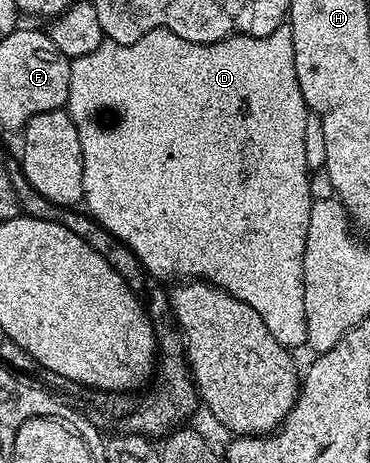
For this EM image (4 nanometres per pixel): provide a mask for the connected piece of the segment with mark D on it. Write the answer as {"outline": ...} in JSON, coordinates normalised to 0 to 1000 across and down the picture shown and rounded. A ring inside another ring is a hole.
{"outline":[[[768,56],[768,58],[762,58],[762,60],[751,60],[751,63],[749,63],[749,65],[738,65],[738,73],[727,73],[727,76],[724,76],[724,78],[619,78],[619,80],[614,80],[614,84],[608,84],[608,86],[600,86],[600,89],[597,89],[597,91],[576,91],[576,93],[573,93],[573,95],[546,95],[546,93],[543,93],[543,91],[511,91],[511,89],[508,89],[508,86],[503,86],[503,84],[500,84],[500,82],[489,82],[489,80],[486,80],[486,78],[481,78],[481,76],[478,76],[478,73],[468,73],[468,71],[465,71],[465,69],[462,69],[462,67],[457,67],[457,65],[454,65],[454,60],[419,60],[419,63],[416,63],[416,65],[411,65],[411,67],[408,67],[408,69],[405,69],[405,71],[403,71],[403,73],[392,73],[392,76],[389,76],[389,78],[386,78],[386,80],[384,80],[384,82],[381,82],[381,84],[378,84],[378,86],[373,86],[373,89],[370,89],[370,91],[359,91],[359,93],[357,93],[357,95],[303,95],[303,93],[297,93],[297,91],[281,91],[281,93],[273,93],[273,95],[268,95],[268,97],[265,97],[265,99],[262,99],[262,108],[251,108],[251,110],[249,110],[249,112],[243,112],[243,114],[241,114],[241,117],[230,117],[230,119],[227,119],[227,121],[205,121],[205,123],[200,123],[200,127],[195,127],[195,130],[192,130],[192,158],[189,158],[189,160],[186,160],[186,212],[184,212],[184,214],[181,214],[181,220],[178,220],[178,227],[176,227],[176,240],[181,240],[181,244],[186,244],[186,246],[189,246],[189,251],[192,251],[192,261],[195,261],[195,263],[197,263],[197,272],[208,272],[208,289],[211,289],[211,292],[214,292],[214,296],[216,296],[216,298],[219,298],[219,333],[222,333],[222,335],[224,335],[224,430],[222,430],[222,438],[224,438],[224,441],[227,441],[227,443],[230,443],[230,449],[232,449],[232,456],[235,456],[235,458],[238,458],[238,460],[243,460],[243,464],[246,464],[246,467],[249,467],[249,469],[251,469],[251,475],[254,475],[254,482],[257,482],[257,484],[259,484],[259,486],[265,486],[265,490],[268,490],[268,484],[270,484],[270,488],[273,488],[273,490],[278,490],[278,492],[281,492],[281,497],[284,497],[284,499],[289,499],[289,501],[303,501],[303,505],[305,505],[305,508],[311,508],[311,510],[314,510],[314,514],[316,514],[316,516],[322,516],[322,518],[324,518],[324,523],[327,523],[327,525],[332,525],[332,527],[335,527],[335,531],[338,531],[338,533],[343,533],[343,536],[346,536],[346,540],[349,540],[349,542],[354,542],[354,544],[357,544],[357,549],[359,549],[359,551],[365,551],[365,553],[368,553],[368,557],[370,557],[370,559],[376,559],[376,562],[378,562],[378,566],[381,566],[381,568],[386,568],[386,570],[389,570],[389,575],[392,575],[392,577],[397,577],[397,579],[400,579],[400,583],[403,583],[403,585],[408,585],[408,587],[411,587],[411,592],[414,592],[414,594],[419,594],[419,596],[411,596],[411,598],[419,598],[419,600],[441,600],[441,598],[430,598],[430,596],[484,596],[484,598],[473,598],[473,600],[514,600],[514,603],[519,603],[519,605],[554,605],[554,607],[559,607],[559,611],[562,611],[562,613],[578,613],[578,616],[581,616],[581,620],[586,620],[586,622],[595,622],[595,624],[597,624],[597,626],[608,626],[608,629],[611,629],[611,631],[616,631],[616,633],[619,633],[619,635],[624,635],[624,637],[627,637],[627,639],[630,639],[630,644],[651,644],[651,652],[662,652],[662,661],[684,661],[684,670],[695,670],[695,678],[705,678],[705,689],[708,689],[708,691],[714,691],[714,693],[716,693],[716,704],[727,704],[727,721],[738,721],[738,730],[749,730],[749,739],[759,739],[759,741],[762,741],[762,743],[765,743],[765,745],[770,745],[770,749],[773,749],[773,752],[778,752],[778,754],[781,754],[781,756],[800,756],[800,754],[797,754],[797,752],[808,752],[808,749],[811,749],[811,752],[814,752],[814,754],[816,754],[816,752],[819,752],[819,749],[822,749],[822,745],[827,745],[827,741],[830,741],[830,706],[827,706],[827,704],[824,704],[824,609],[822,609],[822,607],[819,607],[819,568],[822,568],[822,566],[824,566],[824,505],[835,505],[835,454],[838,454],[838,451],[841,451],[841,434],[843,434],[843,430],[846,430],[846,417],[841,417],[841,389],[838,389],[838,384],[835,384],[835,382],[830,382],[830,251],[832,251],[832,253],[835,253],[835,235],[832,235],[832,231],[830,231],[830,222],[827,222],[827,220],[824,220],[824,212],[822,212],[822,210],[819,210],[819,205],[816,205],[816,203],[814,203],[814,186],[811,186],[811,184],[808,184],[808,179],[805,179],[805,177],[803,177],[803,143],[800,143],[800,140],[797,140],[797,136],[795,136],[795,134],[792,134],[792,73],[789,73],[789,71],[786,71],[786,65],[784,65],[784,58],[776,58],[776,56]]]}

